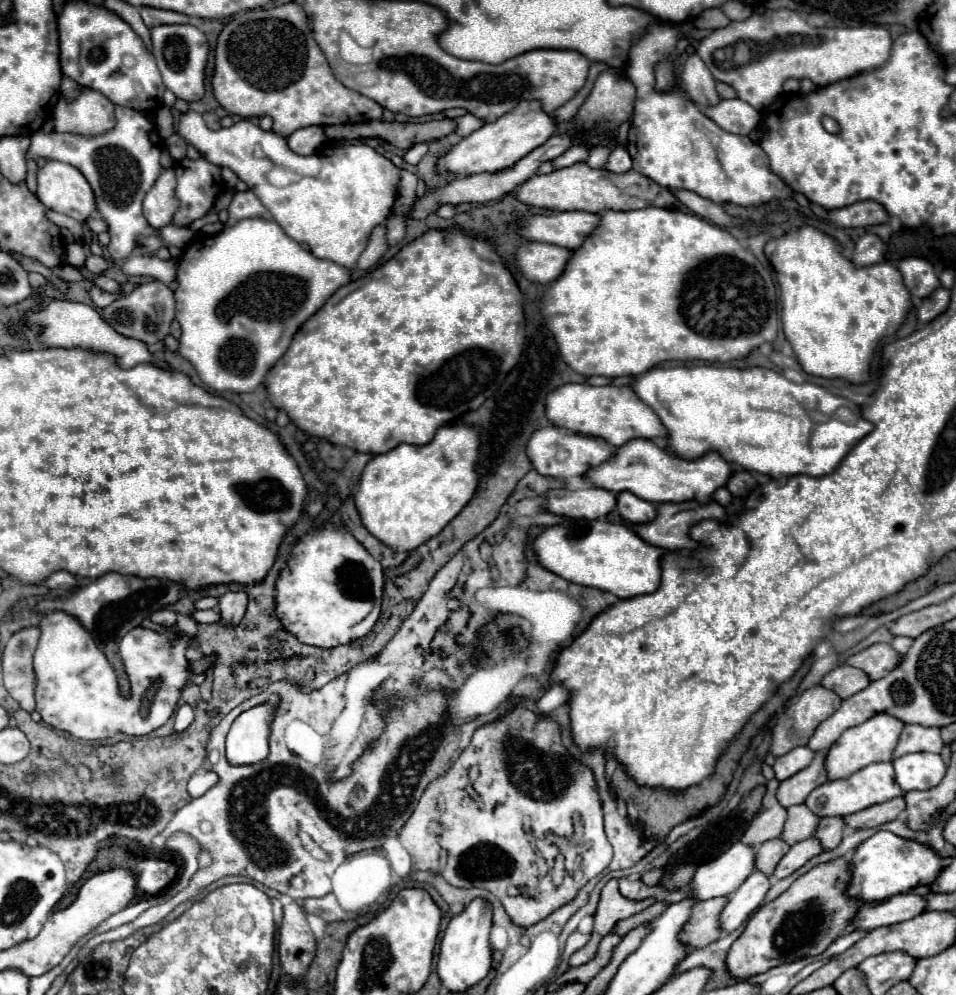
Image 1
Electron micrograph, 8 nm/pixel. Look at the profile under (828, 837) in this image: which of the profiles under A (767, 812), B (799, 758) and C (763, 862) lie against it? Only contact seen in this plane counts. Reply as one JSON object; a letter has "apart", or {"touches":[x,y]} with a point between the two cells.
{"A":"apart","B":"apart","C":"apart"}

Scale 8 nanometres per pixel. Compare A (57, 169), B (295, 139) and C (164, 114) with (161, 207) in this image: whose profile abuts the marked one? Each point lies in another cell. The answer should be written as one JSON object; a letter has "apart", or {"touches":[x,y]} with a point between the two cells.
{"A":"apart","B":"apart","C":"apart"}

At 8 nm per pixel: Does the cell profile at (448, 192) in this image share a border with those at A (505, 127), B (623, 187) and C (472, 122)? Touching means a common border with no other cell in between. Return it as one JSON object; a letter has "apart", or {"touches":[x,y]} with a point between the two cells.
{"A":{"touches":[508,166]},"B":{"touches":[523,182]},"C":"apart"}

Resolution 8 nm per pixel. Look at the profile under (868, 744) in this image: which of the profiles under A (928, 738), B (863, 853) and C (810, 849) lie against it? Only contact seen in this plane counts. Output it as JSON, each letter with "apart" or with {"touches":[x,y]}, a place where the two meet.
{"A":{"touches":[896,742]},"B":"apart","C":"apart"}

